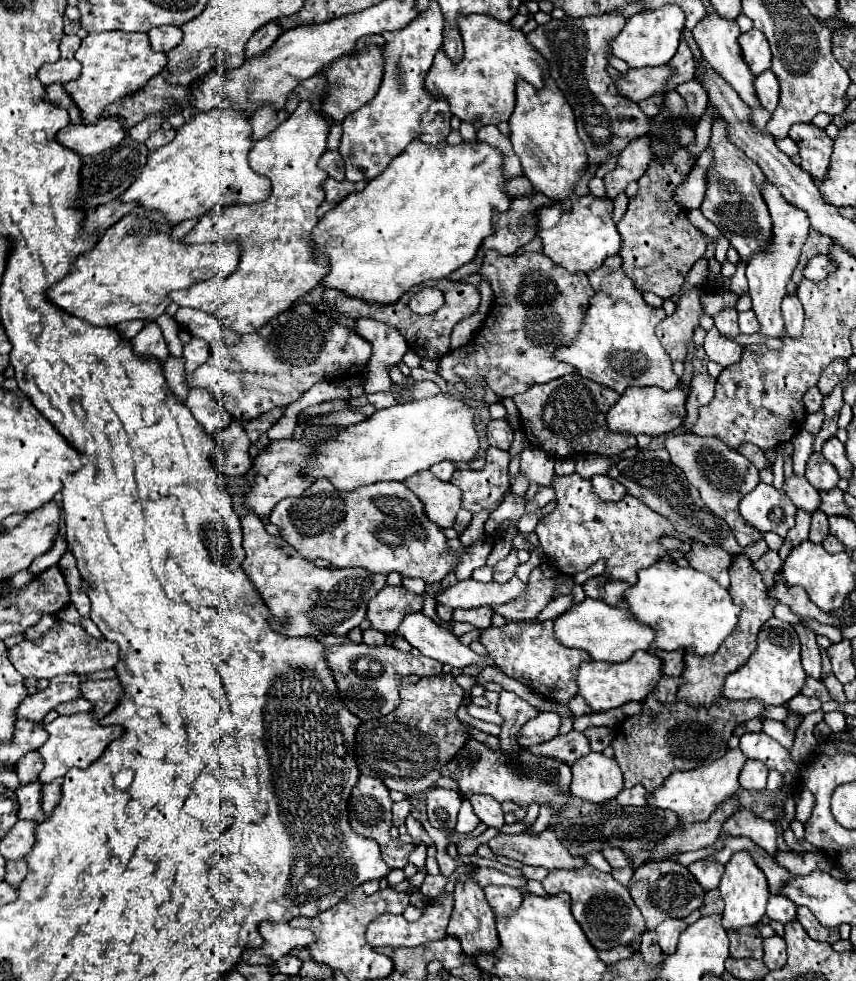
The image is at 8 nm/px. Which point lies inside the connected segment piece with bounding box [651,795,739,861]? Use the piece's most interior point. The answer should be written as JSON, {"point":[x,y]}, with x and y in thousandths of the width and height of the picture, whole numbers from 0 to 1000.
{"point":[818,851]}

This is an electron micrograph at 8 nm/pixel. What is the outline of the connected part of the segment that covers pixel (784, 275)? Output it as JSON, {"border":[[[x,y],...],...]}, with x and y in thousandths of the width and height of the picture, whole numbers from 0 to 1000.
{"border":[[[894,185],[889,189],[889,199],[896,207],[898,219],[903,223],[903,242],[894,254],[884,254],[873,270],[873,286],[875,286],[875,301],[880,307],[880,317],[889,329],[889,339],[898,344],[910,344],[915,337],[915,323],[912,323],[912,305],[919,301],[919,288],[931,272],[936,252],[945,240],[945,223],[943,217],[922,209],[912,195],[901,187]]]}

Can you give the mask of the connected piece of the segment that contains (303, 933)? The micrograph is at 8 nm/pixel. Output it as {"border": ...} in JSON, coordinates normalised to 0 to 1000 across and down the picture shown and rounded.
{"border":[[[307,939],[303,943],[303,951],[307,955],[305,969],[289,967],[282,976],[291,984],[317,984],[340,967],[359,965],[361,959],[366,959],[366,951],[361,947],[342,947],[335,941]]]}

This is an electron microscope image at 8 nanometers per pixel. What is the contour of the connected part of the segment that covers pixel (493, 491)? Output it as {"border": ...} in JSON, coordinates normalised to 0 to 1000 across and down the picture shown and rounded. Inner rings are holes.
{"border":[[[571,456],[567,460],[567,476],[562,480],[553,478],[534,478],[527,486],[527,492],[539,498],[539,517],[553,519],[553,515],[562,515],[564,519],[581,519],[581,515],[588,511],[588,507],[595,503],[595,468],[597,464],[592,460],[585,460],[581,456]]]}

